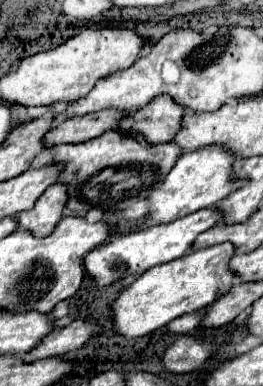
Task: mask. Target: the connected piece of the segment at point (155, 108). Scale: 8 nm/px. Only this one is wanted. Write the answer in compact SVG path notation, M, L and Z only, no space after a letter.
M156 96L146 106L126 114L116 130L124 134L142 134L150 144L164 144L174 138L180 128L184 108L178 106L170 96Z

